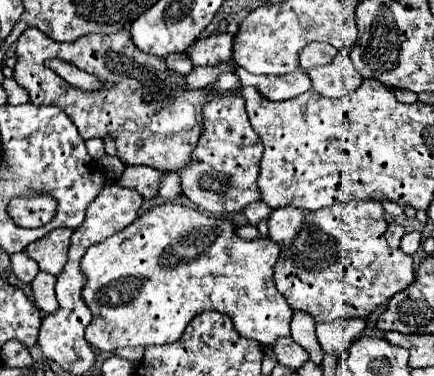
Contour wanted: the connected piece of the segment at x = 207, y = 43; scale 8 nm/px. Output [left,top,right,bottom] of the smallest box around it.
[189,33,233,65]

